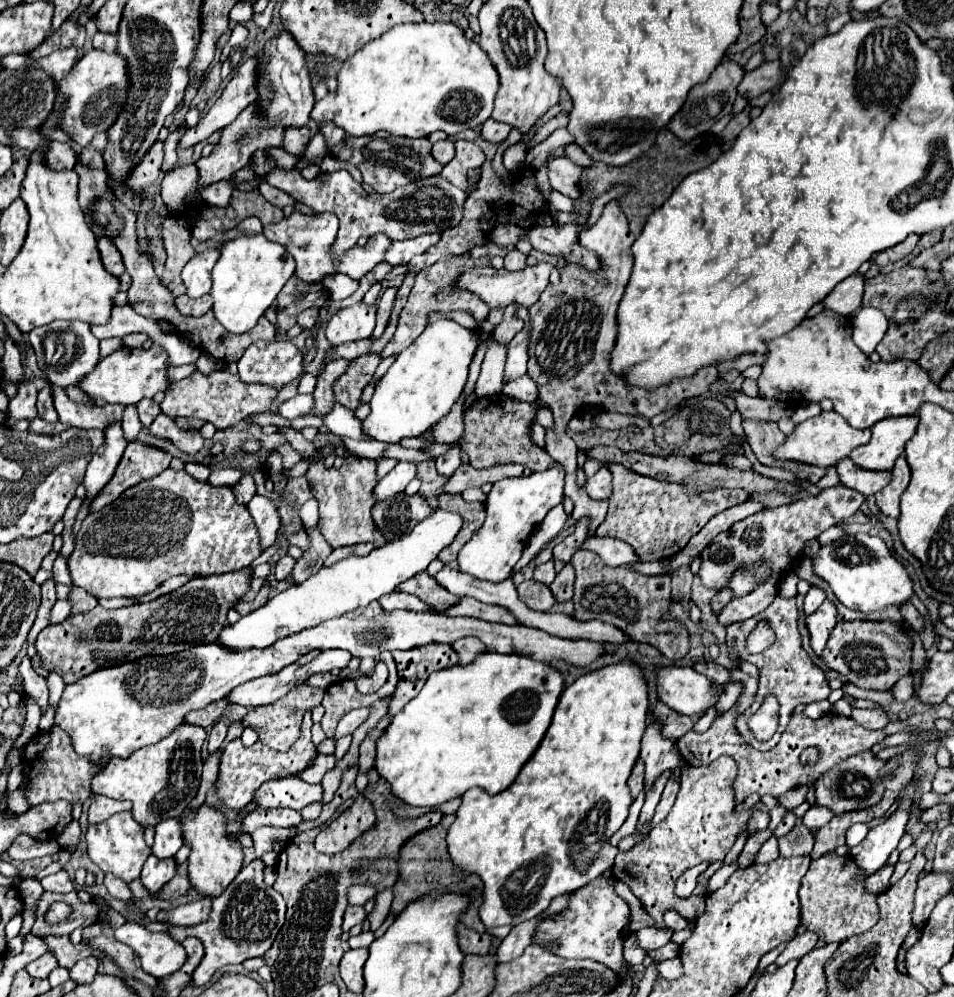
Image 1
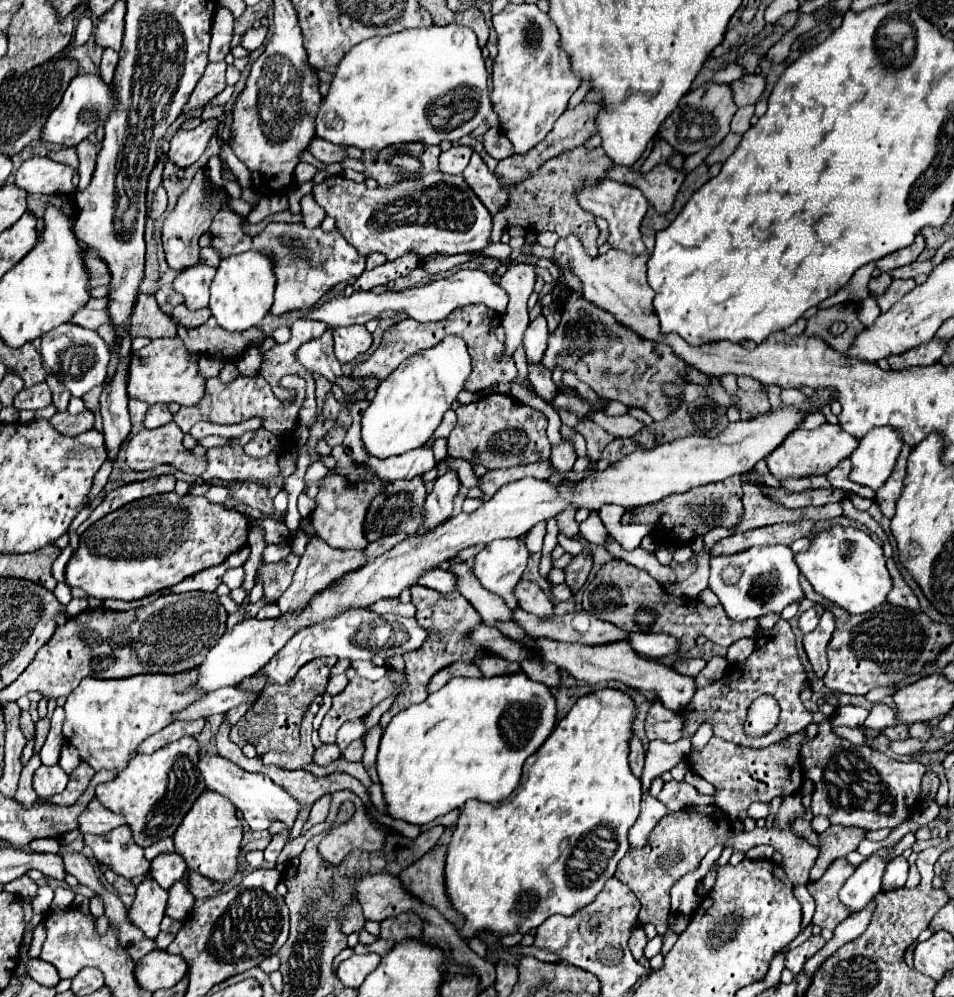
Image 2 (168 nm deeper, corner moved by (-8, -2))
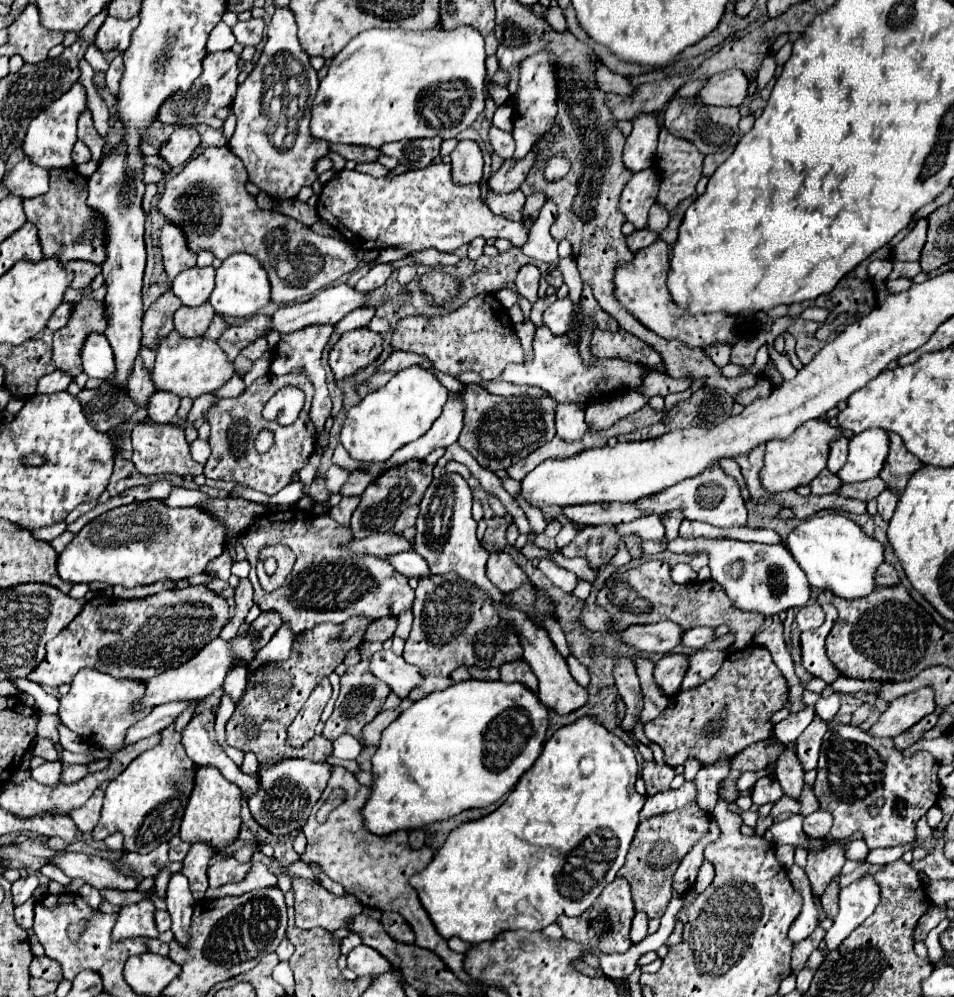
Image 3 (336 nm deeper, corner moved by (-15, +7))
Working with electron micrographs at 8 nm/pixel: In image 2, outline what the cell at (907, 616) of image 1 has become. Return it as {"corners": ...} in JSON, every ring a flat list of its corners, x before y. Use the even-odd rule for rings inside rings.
{"corners":[[889,559,889,571,891,571,891,577,893,577,893,591,889,593,889,603,891,605,897,605,897,607,903,607,903,609,911,609,911,611,919,611,919,601,917,597,913,595,911,587,903,581,901,573,897,571,895,567,895,561]]}

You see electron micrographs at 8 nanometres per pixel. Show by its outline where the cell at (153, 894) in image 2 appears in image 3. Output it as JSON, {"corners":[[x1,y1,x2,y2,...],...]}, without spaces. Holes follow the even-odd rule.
{"corners":[[150,900,124,906,118,914,118,920,112,928,112,940,128,940,128,938,156,938,158,930,154,924,154,904]]}

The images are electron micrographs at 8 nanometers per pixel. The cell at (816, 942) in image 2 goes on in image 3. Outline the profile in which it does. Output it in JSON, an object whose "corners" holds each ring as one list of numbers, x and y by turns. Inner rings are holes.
{"corners":[[818,926,808,938,804,938,802,942,798,942,798,944,794,944,794,950,792,950,792,974,798,974,802,968,804,968,804,964,808,962,808,958,810,958,810,954,820,946,820,942,824,940,824,928,822,926]]}

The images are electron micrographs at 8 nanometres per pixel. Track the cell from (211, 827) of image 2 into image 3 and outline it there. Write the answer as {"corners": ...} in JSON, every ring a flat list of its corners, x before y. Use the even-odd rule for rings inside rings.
{"corners":[[198,766,194,776,194,790,190,794,180,824,180,838,188,844,204,842,216,848,228,848,230,844,234,844,240,832,240,802,242,792,236,784,224,780,212,766]]}

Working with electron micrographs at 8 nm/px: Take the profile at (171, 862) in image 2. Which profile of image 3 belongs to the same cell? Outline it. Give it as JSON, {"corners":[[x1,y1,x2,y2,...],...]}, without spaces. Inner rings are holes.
{"corners":[[172,874,170,882,168,882,168,894,166,894,166,902,168,902,168,912,172,916,172,932,174,932,174,940,186,948,188,940,190,940,190,916,194,910,194,896,188,890,188,880,184,874]]}

